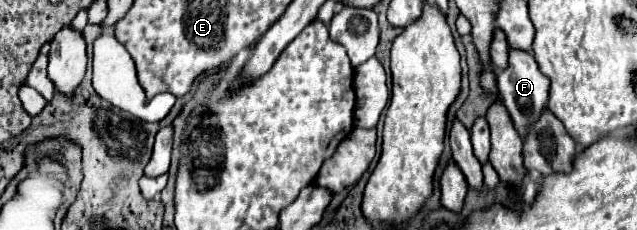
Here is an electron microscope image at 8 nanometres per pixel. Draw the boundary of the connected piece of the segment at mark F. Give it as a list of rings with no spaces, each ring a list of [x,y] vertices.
[[[508,49],[508,67],[504,71],[500,71],[498,75],[498,91],[502,97],[502,103],[506,105],[520,137],[526,137],[528,133],[528,125],[540,115],[540,109],[546,107],[548,101],[548,77],[544,77],[538,69],[538,63],[532,55],[532,51],[522,51],[522,49]]]

